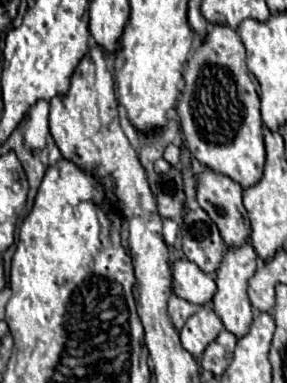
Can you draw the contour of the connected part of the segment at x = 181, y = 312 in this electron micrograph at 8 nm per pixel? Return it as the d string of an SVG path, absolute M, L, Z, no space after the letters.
M179 296L169 298L169 316L171 316L177 330L181 330L181 326L189 318L189 314L193 314L193 310L197 310L195 304L191 304L191 302L187 302L187 300L179 298Z

